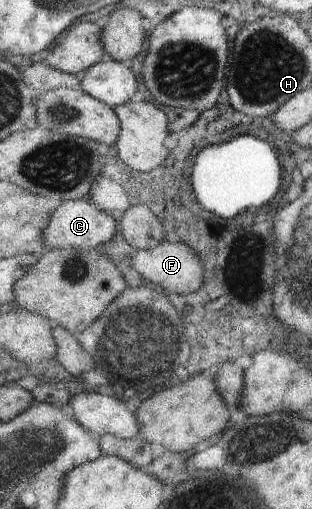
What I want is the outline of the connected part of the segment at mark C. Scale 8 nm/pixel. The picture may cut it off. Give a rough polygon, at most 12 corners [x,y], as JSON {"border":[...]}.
{"border":[[85,199],[53,212],[47,250],[100,248],[119,224]]}

